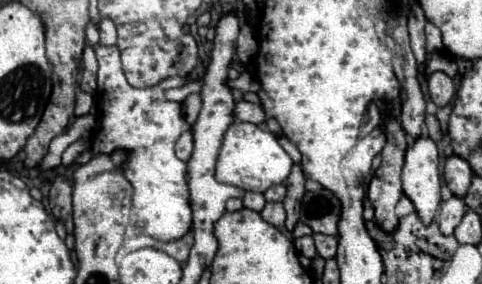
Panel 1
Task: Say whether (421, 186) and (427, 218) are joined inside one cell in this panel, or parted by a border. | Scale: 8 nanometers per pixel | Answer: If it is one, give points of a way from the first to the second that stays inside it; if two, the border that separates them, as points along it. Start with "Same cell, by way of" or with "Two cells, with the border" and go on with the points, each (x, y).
Same cell, by way of (425, 202)

